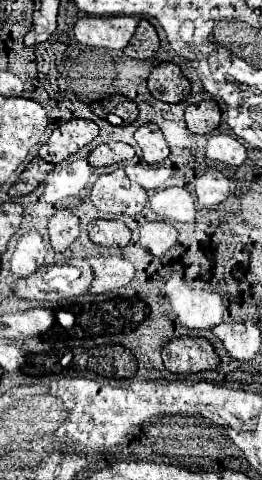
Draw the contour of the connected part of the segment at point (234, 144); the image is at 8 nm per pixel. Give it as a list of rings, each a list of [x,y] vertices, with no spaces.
[[[214,134],[208,138],[206,158],[230,166],[240,166],[246,160],[246,148],[240,140],[236,140],[230,134]]]

